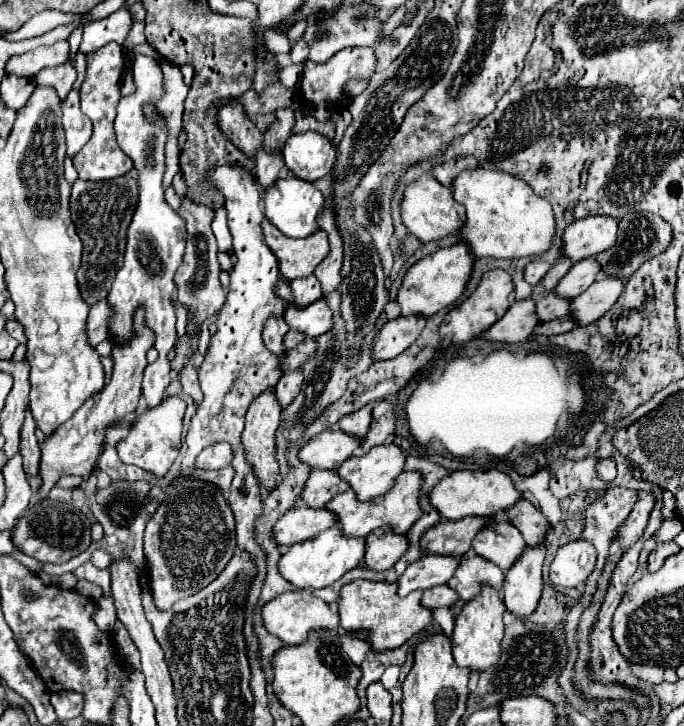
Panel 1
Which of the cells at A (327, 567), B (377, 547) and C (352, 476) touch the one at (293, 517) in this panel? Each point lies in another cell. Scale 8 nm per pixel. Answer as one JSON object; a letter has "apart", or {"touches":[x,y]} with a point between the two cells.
{"A":{"touches":[311,538]},"B":"apart","C":"apart"}

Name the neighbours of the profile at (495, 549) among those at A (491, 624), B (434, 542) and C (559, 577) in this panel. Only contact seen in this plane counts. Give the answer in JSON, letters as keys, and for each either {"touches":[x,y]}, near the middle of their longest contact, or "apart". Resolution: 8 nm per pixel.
{"A":"apart","B":{"touches":[478,531]},"C":"apart"}

